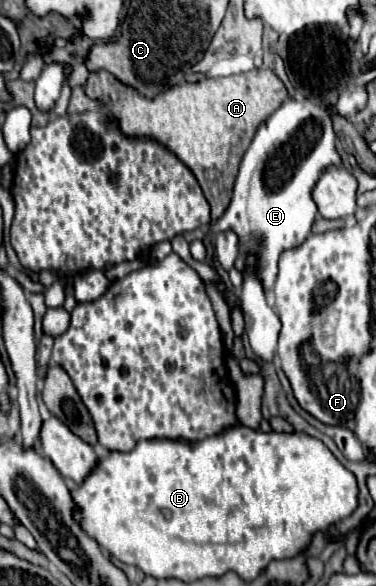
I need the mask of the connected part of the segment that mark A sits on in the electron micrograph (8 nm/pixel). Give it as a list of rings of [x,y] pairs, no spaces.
[[[254,68],[228,78],[204,78],[194,84],[174,86],[148,100],[130,86],[120,84],[106,70],[96,70],[86,82],[86,94],[112,104],[112,118],[118,120],[126,136],[146,136],[172,150],[196,176],[210,204],[210,228],[224,214],[232,198],[232,186],[244,150],[258,126],[280,108],[288,90],[268,68]]]

